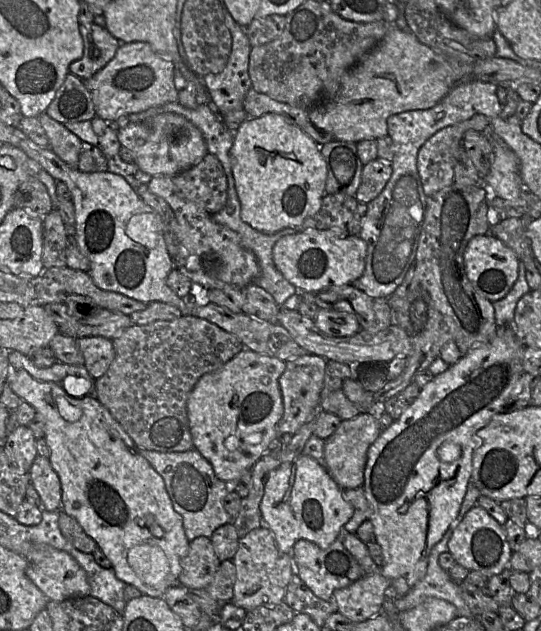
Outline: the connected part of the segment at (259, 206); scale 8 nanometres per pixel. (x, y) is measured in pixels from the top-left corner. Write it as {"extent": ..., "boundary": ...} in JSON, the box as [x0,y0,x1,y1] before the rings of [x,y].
{"extent":[230,113,326,234],"boundary":[[[268,113],[247,118],[233,133],[230,157],[235,189],[240,201],[240,217],[257,231],[272,234],[284,228],[300,226],[320,208],[326,194],[325,159],[320,153],[319,144],[285,116]]]}

